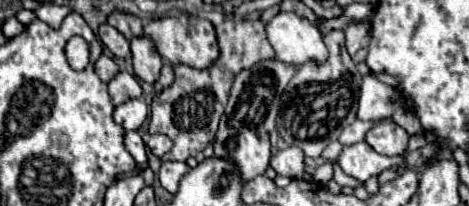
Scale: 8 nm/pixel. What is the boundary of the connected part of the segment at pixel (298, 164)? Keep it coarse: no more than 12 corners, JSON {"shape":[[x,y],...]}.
{"shape":[[297,146],[279,150],[271,166],[279,176],[303,178],[305,154]]}

